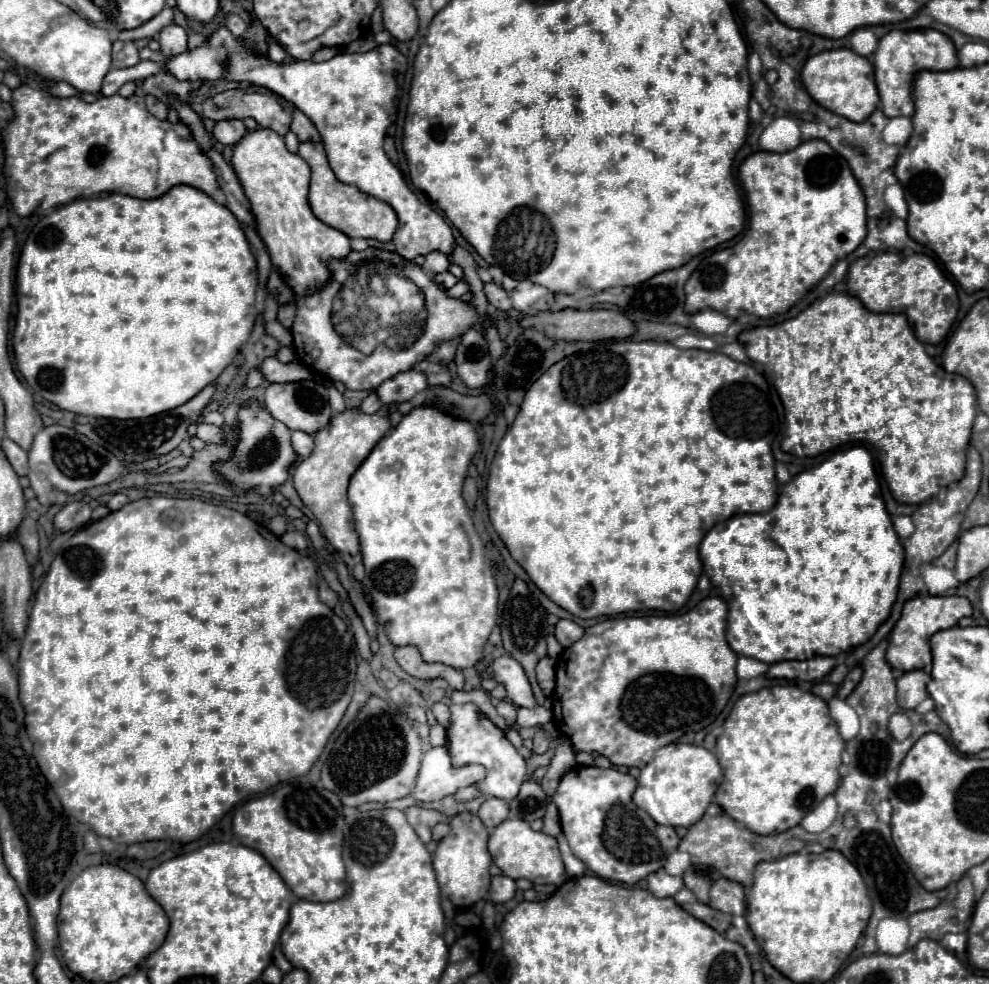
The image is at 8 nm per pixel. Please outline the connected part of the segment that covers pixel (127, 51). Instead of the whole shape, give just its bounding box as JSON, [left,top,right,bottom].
[112,41,140,69]

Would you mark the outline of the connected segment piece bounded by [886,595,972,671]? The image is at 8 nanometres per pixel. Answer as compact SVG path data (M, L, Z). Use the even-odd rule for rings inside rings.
M918 595L910 601L906 601L904 611L896 627L890 635L890 645L886 651L886 661L900 671L912 671L912 669L924 669L932 663L930 653L930 637L936 631L954 627L962 617L972 615L972 605L966 597L934 597L934 595Z

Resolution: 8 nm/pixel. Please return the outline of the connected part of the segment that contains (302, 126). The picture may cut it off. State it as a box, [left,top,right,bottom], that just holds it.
[290,109,320,141]

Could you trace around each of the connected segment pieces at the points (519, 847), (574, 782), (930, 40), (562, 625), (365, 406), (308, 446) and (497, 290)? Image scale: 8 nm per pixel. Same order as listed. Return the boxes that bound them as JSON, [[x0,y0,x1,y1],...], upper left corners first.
[[488,819,568,887],[552,765,680,885],[874,29,958,117],[554,619,584,647],[358,393,382,415],[292,431,314,457],[484,283,512,311]]

